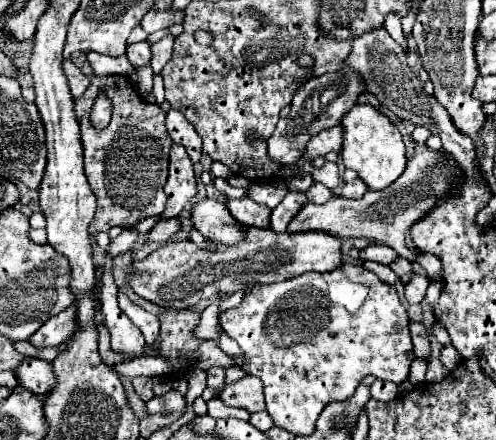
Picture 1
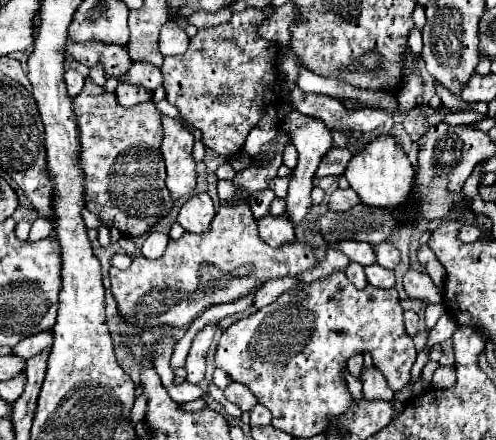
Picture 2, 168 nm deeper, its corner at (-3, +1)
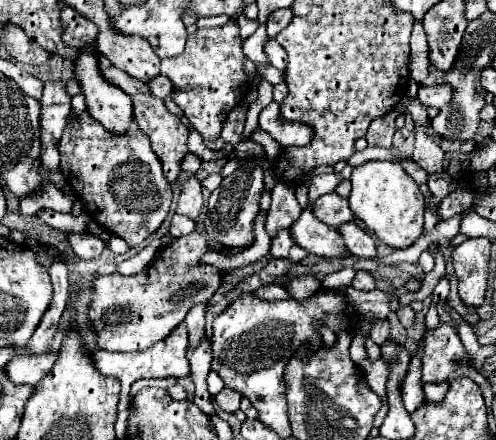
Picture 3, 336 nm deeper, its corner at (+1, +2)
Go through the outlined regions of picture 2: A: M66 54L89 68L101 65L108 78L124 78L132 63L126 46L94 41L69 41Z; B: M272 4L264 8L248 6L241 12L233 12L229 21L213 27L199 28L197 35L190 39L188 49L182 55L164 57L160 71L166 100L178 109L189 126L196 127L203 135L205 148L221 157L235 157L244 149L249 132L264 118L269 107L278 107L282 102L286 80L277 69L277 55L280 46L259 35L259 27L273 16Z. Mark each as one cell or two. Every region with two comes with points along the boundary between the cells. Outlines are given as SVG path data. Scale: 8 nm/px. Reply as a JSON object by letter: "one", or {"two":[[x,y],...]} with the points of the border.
{"A":"one","B":"one"}

